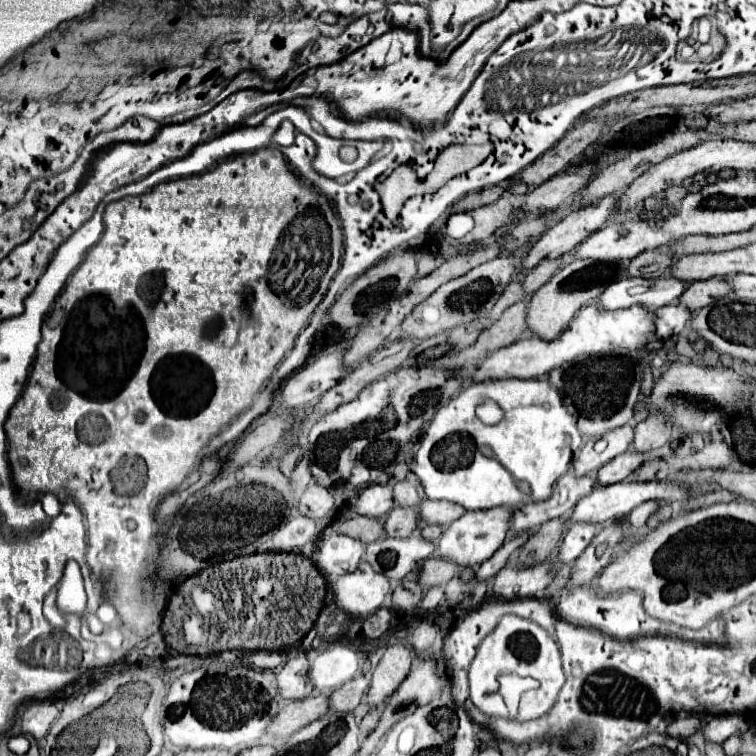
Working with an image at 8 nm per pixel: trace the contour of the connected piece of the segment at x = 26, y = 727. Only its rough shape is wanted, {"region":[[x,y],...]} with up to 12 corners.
{"region":[[28,702],[22,732],[40,740],[56,720],[54,704]]}

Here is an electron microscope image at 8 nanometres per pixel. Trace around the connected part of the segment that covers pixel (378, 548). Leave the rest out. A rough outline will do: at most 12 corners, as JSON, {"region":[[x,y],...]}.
{"region":[[420,534],[366,546],[366,562],[404,578],[434,552]]}

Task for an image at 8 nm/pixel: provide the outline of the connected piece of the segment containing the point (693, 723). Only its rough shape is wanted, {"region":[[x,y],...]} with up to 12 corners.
{"region":[[676,720],[666,734],[686,738],[700,728],[700,720]]}

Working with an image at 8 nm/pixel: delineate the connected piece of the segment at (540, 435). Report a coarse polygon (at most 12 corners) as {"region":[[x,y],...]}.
{"region":[[546,380],[472,384],[414,474],[466,510],[542,502],[576,418]]}

